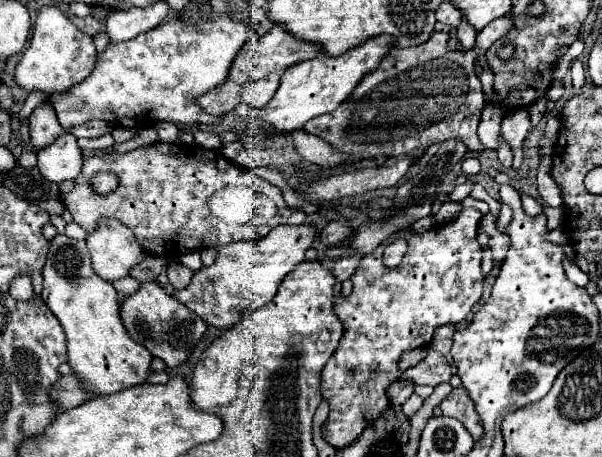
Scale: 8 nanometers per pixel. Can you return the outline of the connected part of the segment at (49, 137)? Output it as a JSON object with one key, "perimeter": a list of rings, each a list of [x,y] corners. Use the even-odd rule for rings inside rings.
{"perimeter":[[[43,103],[39,107],[35,107],[35,111],[31,113],[29,131],[31,131],[31,143],[33,143],[35,151],[47,147],[51,141],[55,141],[55,137],[65,133],[63,127],[59,125],[59,119],[55,117],[53,107],[43,105]]]}

